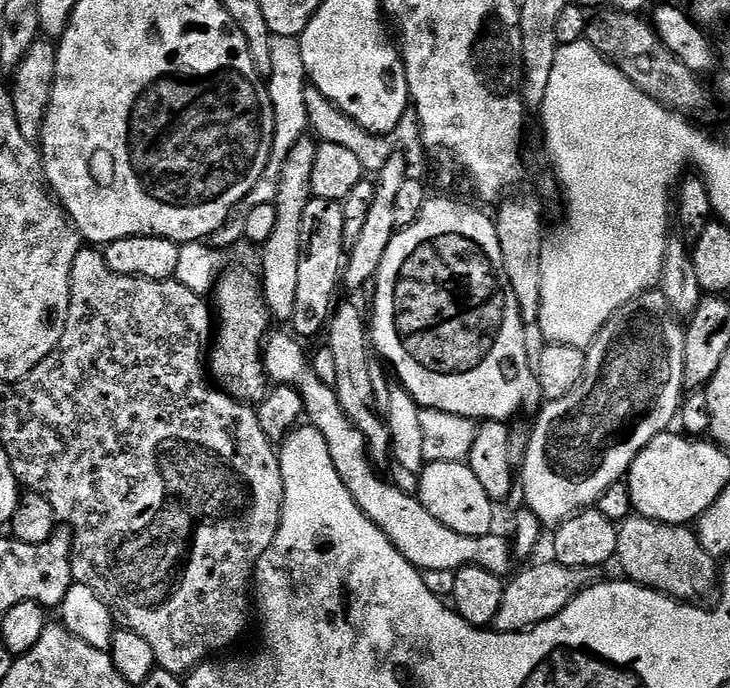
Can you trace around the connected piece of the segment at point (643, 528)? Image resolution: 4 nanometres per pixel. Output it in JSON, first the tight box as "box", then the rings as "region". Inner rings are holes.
{"box":[614,518,706,602],"region":[[[631,518],[632,520],[628,520],[623,525],[622,523],[619,525],[618,531],[616,533],[616,555],[614,557],[615,563],[620,563],[620,568],[625,572],[627,579],[631,581],[631,583],[639,586],[641,589],[647,590],[650,593],[659,594],[664,598],[671,598],[676,602],[688,602],[684,600],[688,600],[692,596],[692,564],[700,564],[702,562],[705,563],[706,557],[704,551],[702,550],[702,546],[700,545],[700,541],[696,539],[695,531],[691,527],[688,526],[671,526],[671,525],[657,525],[644,521],[640,518]]]}

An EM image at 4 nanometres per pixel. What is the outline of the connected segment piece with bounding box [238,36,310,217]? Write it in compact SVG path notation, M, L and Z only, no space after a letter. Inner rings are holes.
M272 36L269 56L270 76L266 81L266 100L272 106L272 153L258 186L254 186L254 190L250 190L250 194L246 194L246 198L242 198L238 209L241 217L250 214L250 210L254 210L258 206L273 203L278 190L279 171L282 170L282 164L286 162L290 150L306 136L310 128L306 108L303 104L306 77L302 66L299 39L292 39L288 36Z

